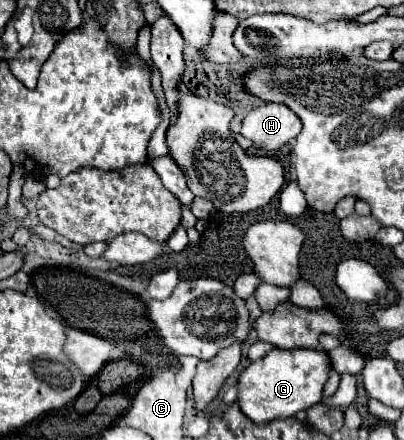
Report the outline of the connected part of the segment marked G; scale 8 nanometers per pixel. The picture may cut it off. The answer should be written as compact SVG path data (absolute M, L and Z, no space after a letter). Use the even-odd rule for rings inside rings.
M273 348L267 356L251 362L237 380L237 404L241 412L255 424L265 424L277 418L289 418L297 412L309 410L321 402L323 384L327 380L331 362L321 350L281 350Z

